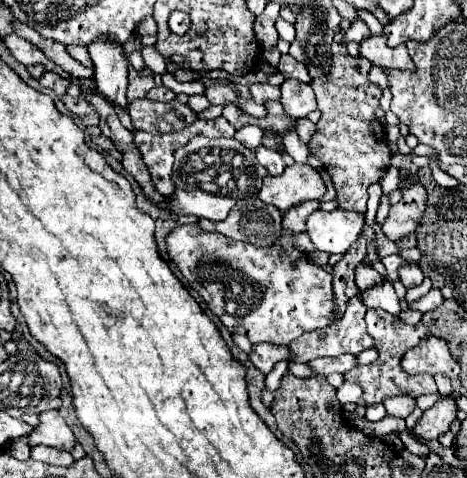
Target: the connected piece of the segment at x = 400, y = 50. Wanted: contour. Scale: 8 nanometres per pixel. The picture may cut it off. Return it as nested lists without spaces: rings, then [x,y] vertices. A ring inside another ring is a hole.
[[[373,35],[371,39],[361,43],[359,55],[363,59],[369,59],[371,65],[381,67],[381,69],[407,69],[413,71],[413,61],[407,53],[407,47],[399,45],[395,49],[391,49],[387,45],[387,37],[385,35]]]

